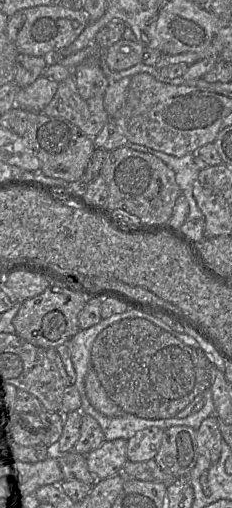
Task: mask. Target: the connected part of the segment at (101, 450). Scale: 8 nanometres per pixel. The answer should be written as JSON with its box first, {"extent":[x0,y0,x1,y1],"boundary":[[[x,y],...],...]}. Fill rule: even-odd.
{"extent":[86,440,127,480],"boundary":[[[105,440],[86,455],[88,469],[98,480],[120,474],[127,459],[127,440]]]}

